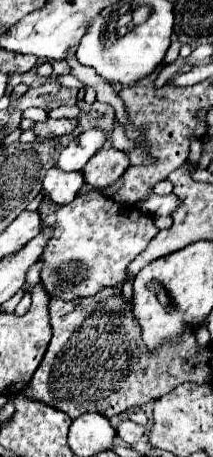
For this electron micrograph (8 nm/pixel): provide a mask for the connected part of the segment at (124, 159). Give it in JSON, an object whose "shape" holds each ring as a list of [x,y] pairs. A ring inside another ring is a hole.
{"shape":[[[112,146],[100,148],[84,166],[84,180],[94,188],[104,188],[116,182],[130,166],[128,154]]]}

